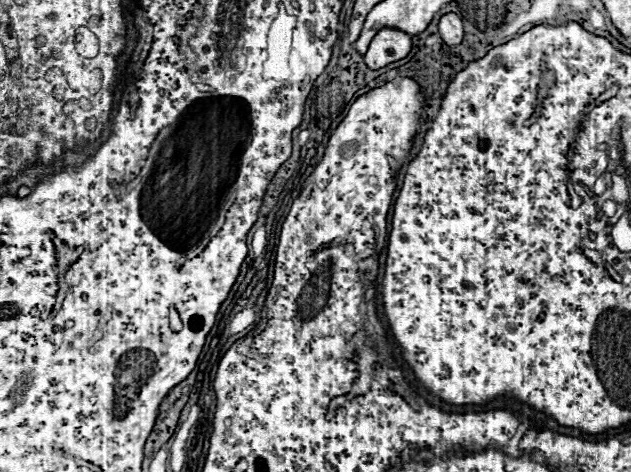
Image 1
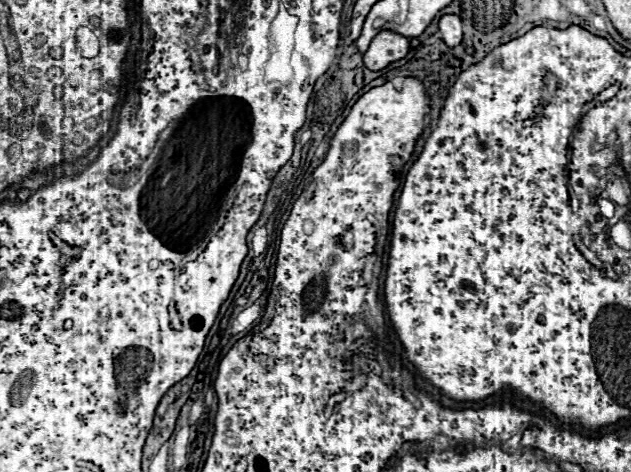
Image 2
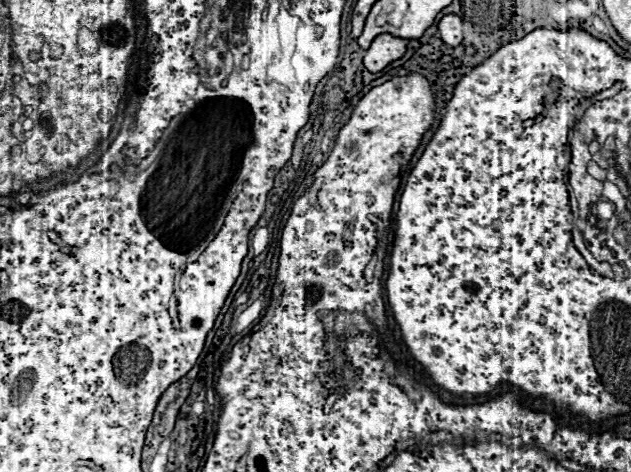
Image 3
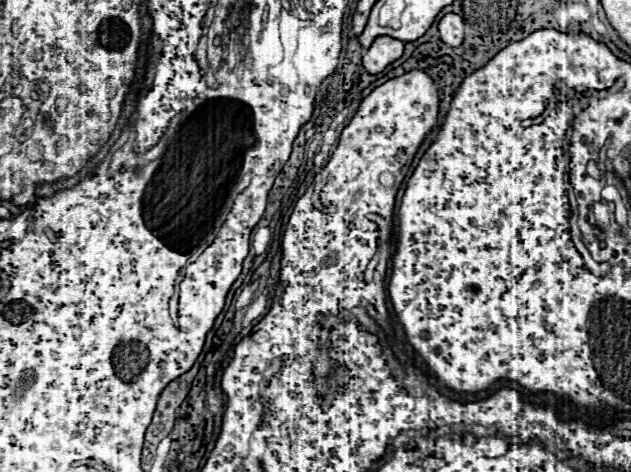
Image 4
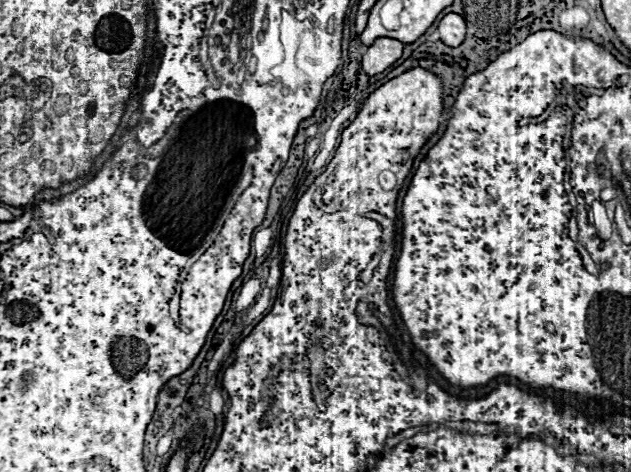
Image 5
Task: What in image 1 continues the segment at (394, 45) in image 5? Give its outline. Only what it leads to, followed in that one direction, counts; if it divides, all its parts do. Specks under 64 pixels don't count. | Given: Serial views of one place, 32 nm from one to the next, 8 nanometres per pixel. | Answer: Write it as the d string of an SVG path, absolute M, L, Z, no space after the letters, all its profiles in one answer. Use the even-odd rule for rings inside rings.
M382 28L374 36L368 52L364 54L364 62L368 68L380 70L380 68L408 56L410 48L412 48L412 38L408 34L404 34L400 30L392 30L392 28Z

